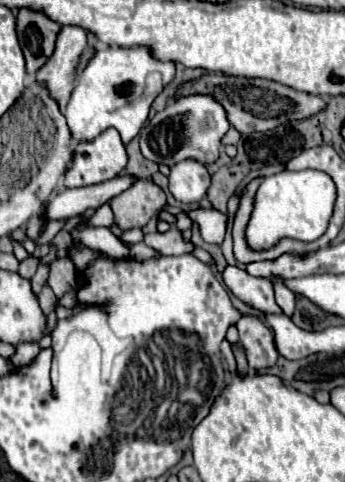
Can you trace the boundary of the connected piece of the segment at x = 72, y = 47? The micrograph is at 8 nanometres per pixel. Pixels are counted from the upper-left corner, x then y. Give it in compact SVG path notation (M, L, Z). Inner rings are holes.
M63 27L51 59L37 71L37 83L45 85L49 97L63 109L75 87L81 57L87 49L87 33L81 27Z

